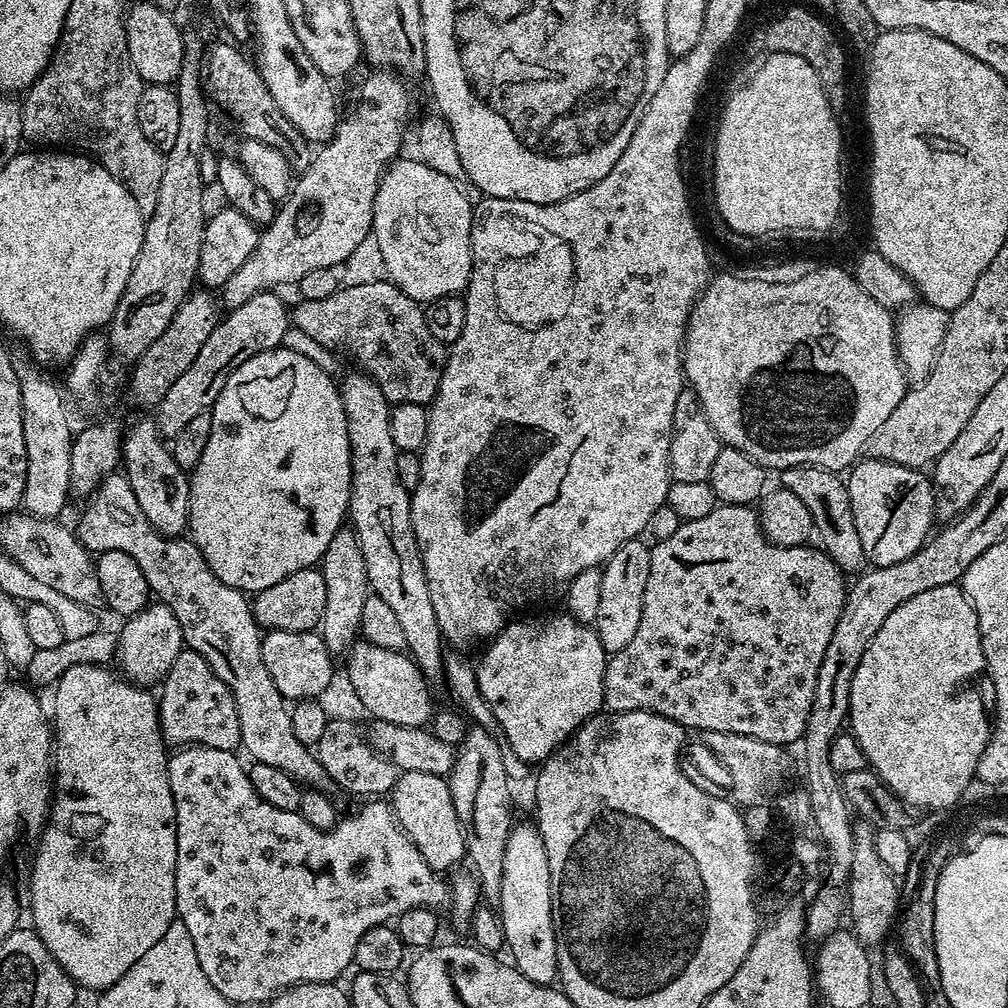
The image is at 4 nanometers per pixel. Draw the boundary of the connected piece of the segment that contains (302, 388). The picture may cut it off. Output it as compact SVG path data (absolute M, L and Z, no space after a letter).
M283 347L272 348L269 352L260 352L254 358L242 362L226 378L226 386L222 386L222 394L213 402L210 409L210 438L202 450L202 458L198 458L198 466L190 469L190 514L188 515L187 535L204 553L206 562L214 570L222 582L235 584L239 592L255 594L266 590L268 584L282 582L284 576L294 574L299 568L311 568L324 559L326 546L330 546L330 538L345 525L348 516L348 503L352 493L352 455L350 454L350 438L346 430L346 410L340 407L340 390L333 377L324 373L313 360L302 358L302 354L294 354Z

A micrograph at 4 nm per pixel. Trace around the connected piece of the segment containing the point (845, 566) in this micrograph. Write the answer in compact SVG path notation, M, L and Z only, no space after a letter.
M813 464L790 466L779 473L779 483L802 498L806 510L810 510L813 529L818 533L819 547L845 574L859 574L869 567L866 550L862 550L862 538L858 538L858 526L854 526L854 510L850 506L848 485L837 473Z

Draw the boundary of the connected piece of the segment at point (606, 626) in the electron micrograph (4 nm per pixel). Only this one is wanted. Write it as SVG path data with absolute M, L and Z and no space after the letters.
M637 538L618 546L609 560L602 565L601 598L594 627L605 652L622 650L638 630L642 618L642 594L646 594L646 578L650 574L651 547Z

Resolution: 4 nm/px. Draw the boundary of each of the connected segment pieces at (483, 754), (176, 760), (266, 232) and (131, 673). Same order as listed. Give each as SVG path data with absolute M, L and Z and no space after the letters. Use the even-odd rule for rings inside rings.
M469 727L464 740L456 748L456 761L446 779L450 798L454 798L454 810L464 828L464 847L467 859L472 859L471 871L480 885L483 899L496 902L499 901L502 886L502 858L514 823L513 785L502 762L500 740L492 737L484 728L487 727Z
M193 744L173 751L168 758L168 777L170 778L170 794L174 794L176 807L176 869L174 870L174 886L176 887L176 915L190 930L190 938L194 941L194 950L198 954L198 966L210 978L214 990L228 999L233 1006L240 1004L260 1004L271 1001L273 996L292 988L295 984L322 982L331 984L339 981L340 975L354 964L354 950L358 950L358 941L362 934L379 924L395 921L406 910L411 908L447 909L450 904L450 888L445 877L435 872L422 858L414 842L400 829L396 815L392 812L391 803L376 798L364 802L353 816L337 819L336 824L328 832L318 830L300 816L299 811L287 812L278 810L278 806L270 806L266 798L254 790L248 777L248 768L240 765L235 751L227 752L217 748L207 748L205 744Z
M372 70L360 84L356 105L339 117L336 134L313 155L308 167L295 177L287 200L275 209L275 216L261 231L254 254L230 274L222 289L222 304L231 310L250 302L254 294L279 289L279 284L299 285L310 270L335 269L336 264L348 260L360 248L360 243L369 239L372 231L374 194L378 194L380 180L393 160L401 155L400 143L404 140L404 127L412 112L412 96L403 79L391 70Z
M149 602L140 612L127 617L120 628L120 637L116 640L116 660L120 663L119 671L125 680L141 686L159 685L164 675L174 666L174 658L185 651L186 645L182 626L174 618L174 610L159 602Z

